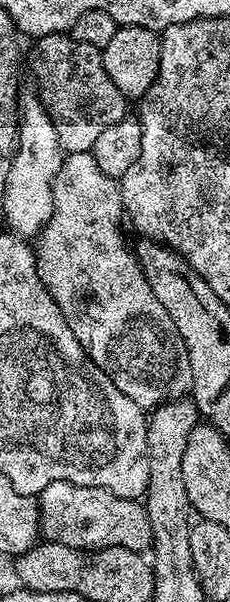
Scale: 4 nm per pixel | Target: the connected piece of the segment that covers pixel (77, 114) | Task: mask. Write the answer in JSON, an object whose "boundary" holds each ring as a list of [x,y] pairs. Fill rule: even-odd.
{"boundary":[[[70,33],[57,35],[40,35],[34,40],[35,48],[31,51],[31,75],[35,78],[33,90],[43,102],[43,107],[53,121],[53,129],[57,131],[57,141],[64,152],[91,151],[97,137],[109,129],[109,125],[117,125],[117,121],[128,118],[129,100],[113,85],[113,77],[105,73],[103,52],[93,45],[85,45],[85,41],[77,41]]]}

